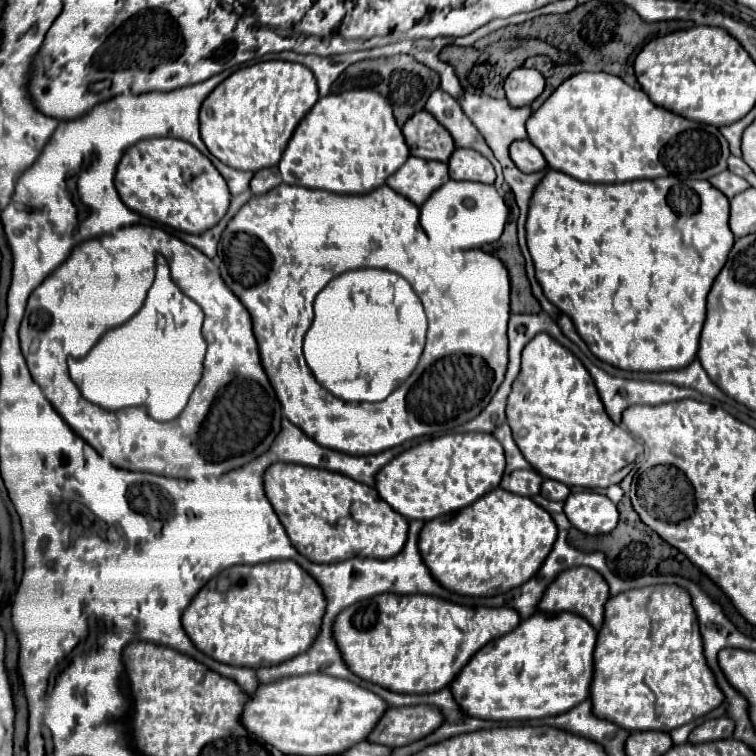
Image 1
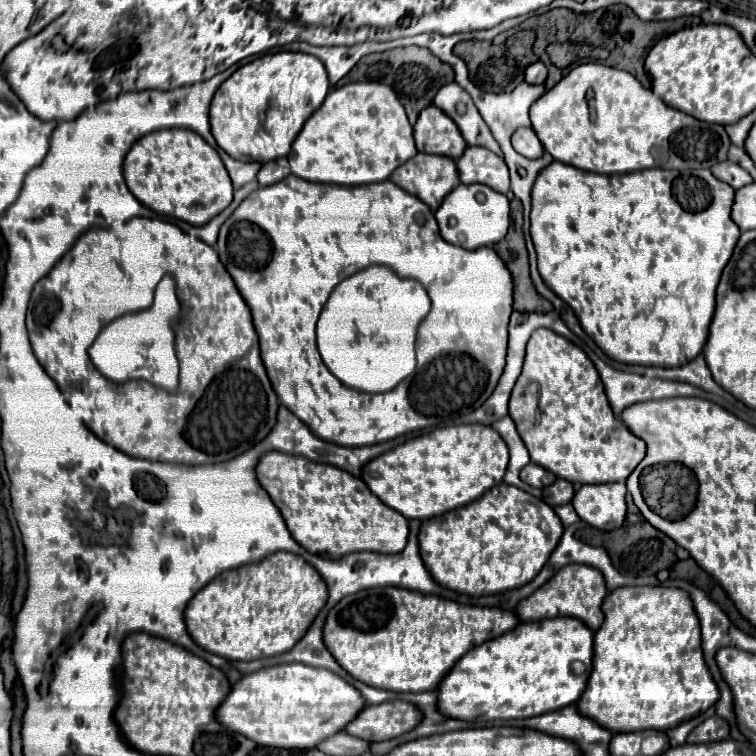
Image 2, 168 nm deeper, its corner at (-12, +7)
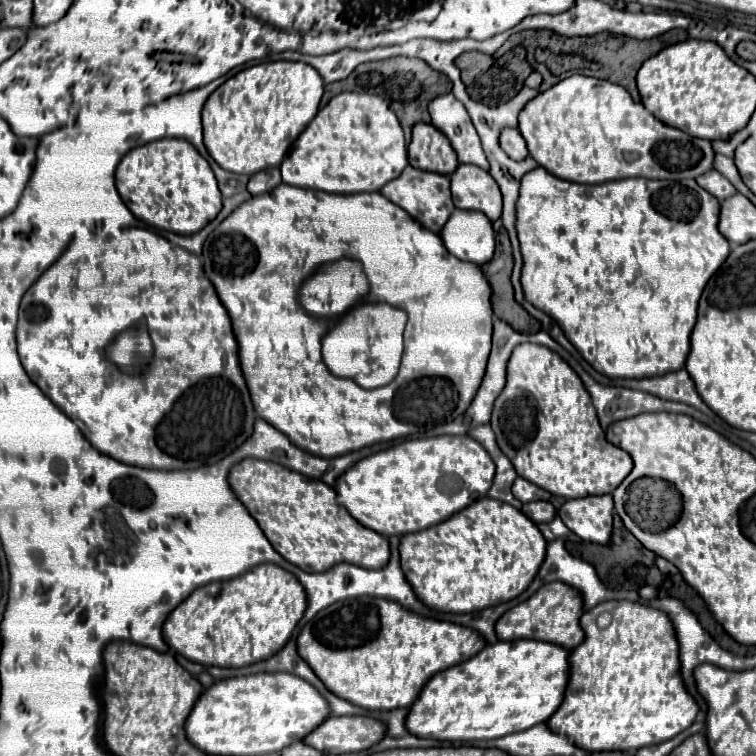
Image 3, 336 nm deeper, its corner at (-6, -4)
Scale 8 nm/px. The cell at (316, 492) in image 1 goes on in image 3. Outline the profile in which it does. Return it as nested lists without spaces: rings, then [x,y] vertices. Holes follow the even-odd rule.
[[[248,458],[230,470],[228,484],[274,550],[304,572],[326,572],[340,562],[358,564],[360,568],[382,568],[390,558],[388,540],[352,520],[338,504],[334,488],[320,480],[302,476],[276,462]]]

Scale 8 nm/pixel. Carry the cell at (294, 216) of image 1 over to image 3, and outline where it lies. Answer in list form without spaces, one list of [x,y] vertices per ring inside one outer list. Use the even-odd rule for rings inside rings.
[[[280,184],[272,192],[240,204],[208,236],[202,250],[202,264],[232,320],[240,368],[250,388],[254,410],[286,434],[294,446],[314,456],[334,458],[378,442],[422,434],[436,424],[462,416],[476,396],[492,342],[490,284],[476,264],[466,264],[450,256],[438,234],[426,230],[380,192],[326,194]],[[340,258],[362,260],[364,274],[370,282],[368,302],[384,302],[408,314],[400,372],[382,388],[358,388],[352,380],[330,374],[320,352],[326,322],[310,318],[296,302],[302,280],[316,266]]]

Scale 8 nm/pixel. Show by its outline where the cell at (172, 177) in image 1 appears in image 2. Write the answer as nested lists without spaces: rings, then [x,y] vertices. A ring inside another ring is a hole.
[[[162,129],[138,139],[124,159],[124,179],[142,205],[190,225],[204,225],[214,219],[234,195],[220,155],[190,129]]]

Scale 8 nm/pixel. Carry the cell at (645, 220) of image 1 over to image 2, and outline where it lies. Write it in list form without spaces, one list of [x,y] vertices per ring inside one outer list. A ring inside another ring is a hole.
[[[554,161],[552,165],[544,167],[536,179],[536,185],[532,189],[532,213],[530,213],[530,221],[532,221],[532,227],[530,227],[530,235],[532,235],[532,241],[534,241],[534,249],[536,249],[536,255],[538,255],[538,271],[544,279],[544,283],[562,299],[566,301],[574,313],[578,315],[580,319],[580,325],[584,327],[584,331],[596,341],[596,345],[612,359],[616,361],[622,361],[622,363],[628,363],[628,365],[652,365],[652,367],[680,367],[680,365],[686,365],[688,361],[696,359],[706,341],[708,341],[708,329],[710,329],[710,323],[712,323],[712,317],[714,317],[714,309],[716,309],[716,287],[718,287],[718,281],[720,281],[720,273],[724,269],[724,265],[730,261],[732,257],[732,249],[740,237],[740,229],[738,225],[732,221],[730,213],[732,213],[732,205],[734,205],[734,189],[730,185],[724,185],[722,181],[718,181],[716,177],[712,177],[710,169],[696,169],[696,171],[662,171],[662,169],[644,169],[644,171],[634,171],[634,173],[626,173],[626,175],[596,175],[596,173],[588,173],[588,171],[582,171],[582,169],[576,169],[572,165],[566,165],[566,163],[558,163]]]

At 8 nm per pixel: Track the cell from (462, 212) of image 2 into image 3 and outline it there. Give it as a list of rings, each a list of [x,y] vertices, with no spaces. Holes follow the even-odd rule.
[[[454,210],[440,236],[450,254],[472,264],[482,266],[494,254],[492,222],[482,212]]]

